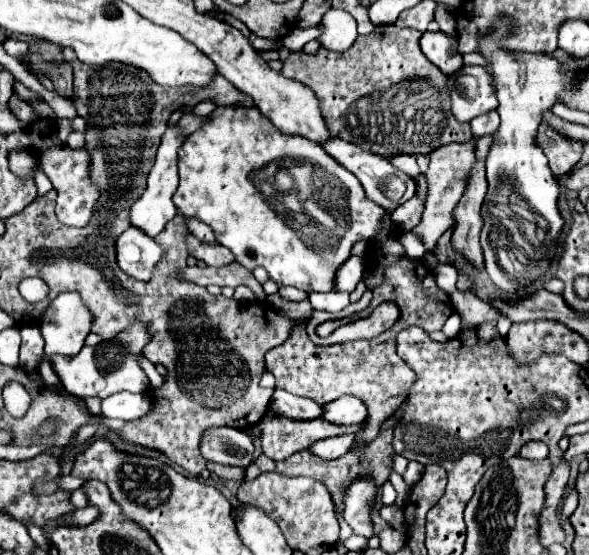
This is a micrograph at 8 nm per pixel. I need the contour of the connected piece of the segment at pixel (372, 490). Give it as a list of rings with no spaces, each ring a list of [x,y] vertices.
[[[356,480],[348,486],[344,494],[344,520],[352,528],[354,534],[372,538],[374,536],[374,526],[372,526],[372,504],[376,502],[376,486],[372,480]]]

